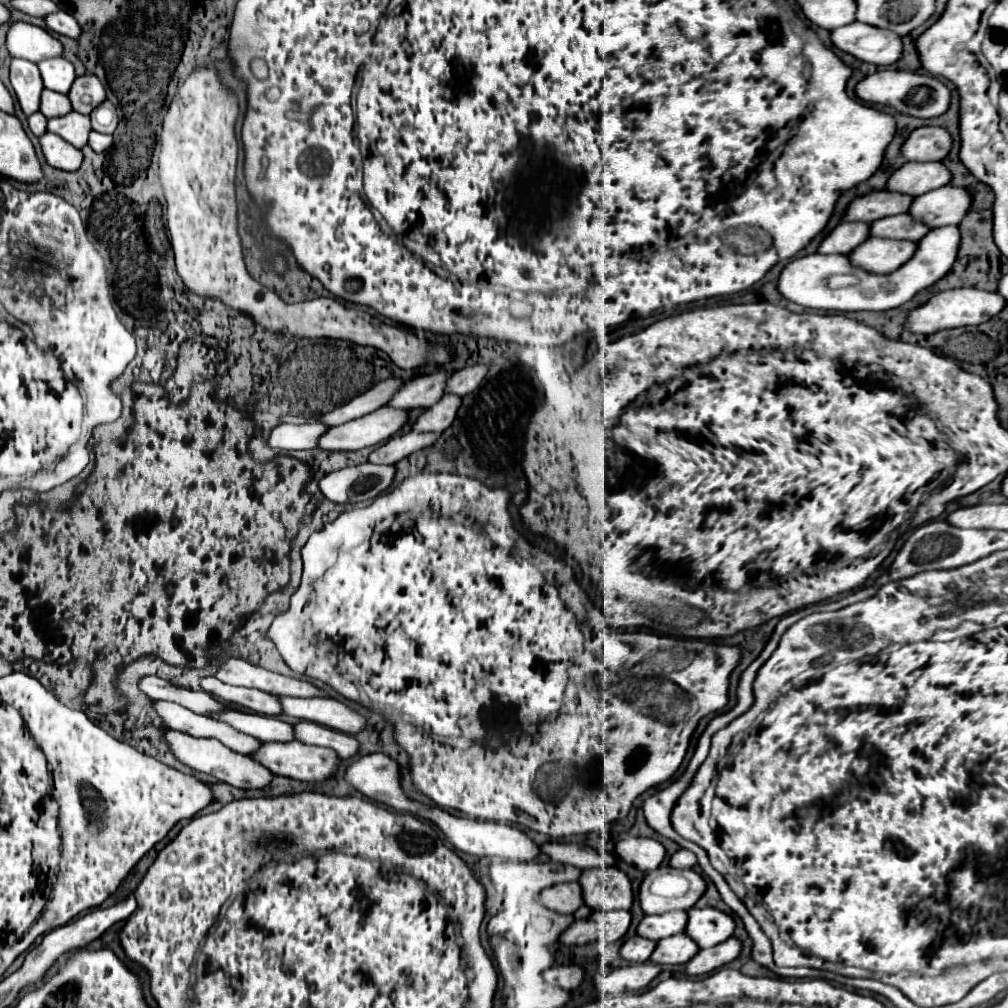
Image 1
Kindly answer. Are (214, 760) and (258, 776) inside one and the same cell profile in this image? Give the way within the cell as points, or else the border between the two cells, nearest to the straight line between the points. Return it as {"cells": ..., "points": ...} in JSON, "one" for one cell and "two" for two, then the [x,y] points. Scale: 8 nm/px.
{"cells":"one","points":[[236,769]]}

